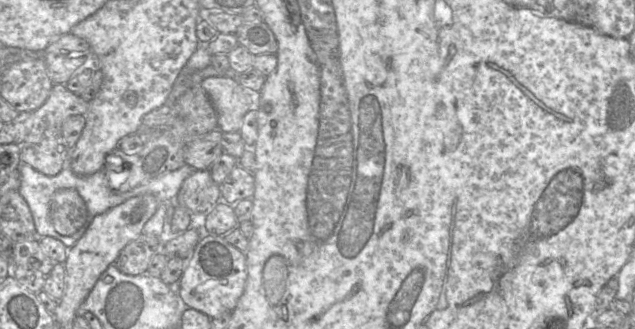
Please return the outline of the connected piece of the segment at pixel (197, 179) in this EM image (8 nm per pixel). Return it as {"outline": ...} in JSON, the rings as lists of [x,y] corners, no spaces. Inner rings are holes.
{"outline":[[[194,170],[182,183],[176,202],[191,213],[208,213],[218,202],[229,204],[221,196],[220,185],[213,180],[209,170]]]}

